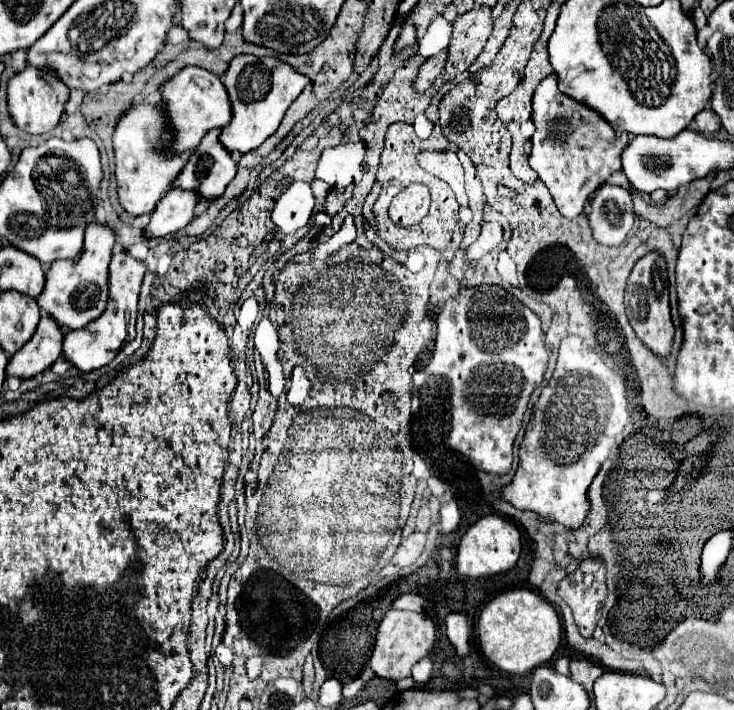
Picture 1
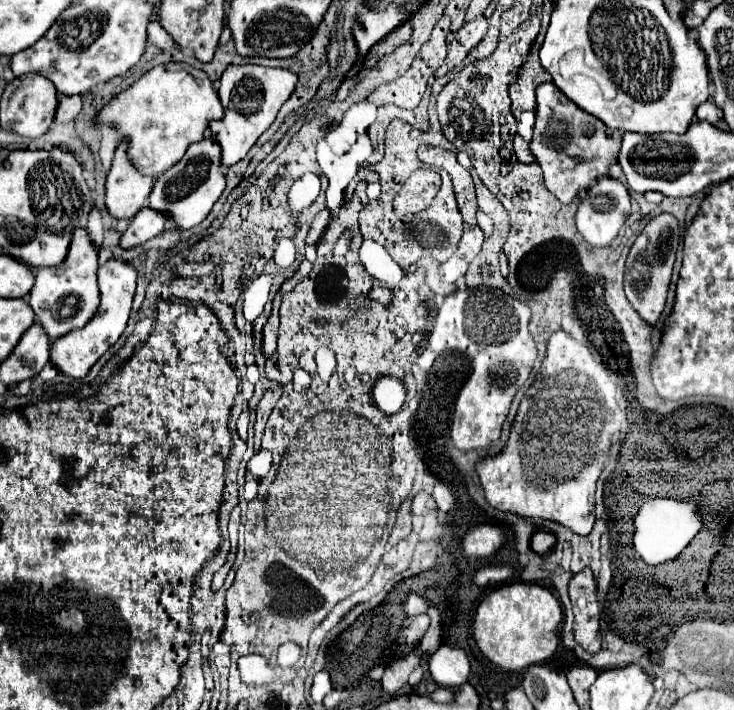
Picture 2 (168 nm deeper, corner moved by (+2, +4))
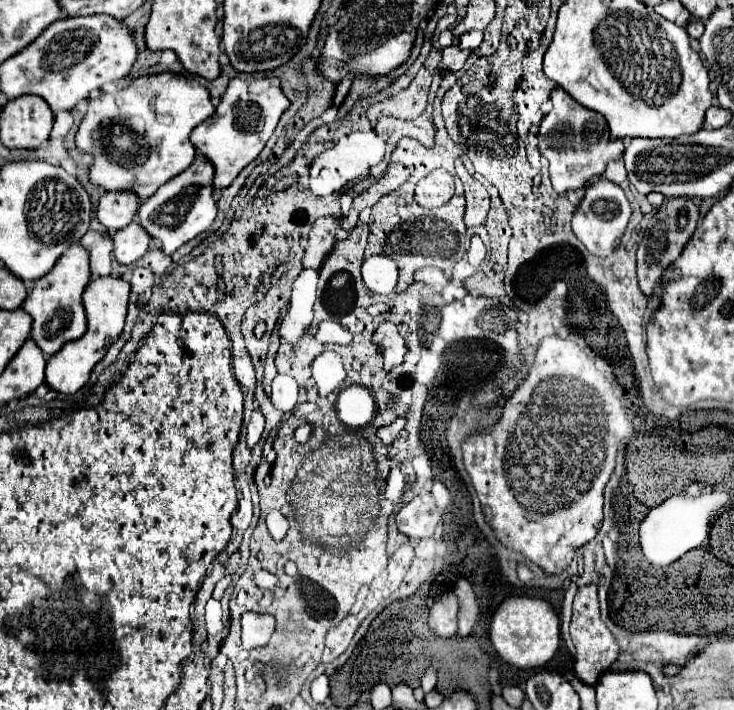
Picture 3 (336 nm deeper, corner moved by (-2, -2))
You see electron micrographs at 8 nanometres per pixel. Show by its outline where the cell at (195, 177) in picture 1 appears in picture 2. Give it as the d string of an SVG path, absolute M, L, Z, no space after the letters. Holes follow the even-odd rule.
M204 137L200 143L194 143L188 147L184 159L176 163L176 167L170 167L164 175L160 175L154 181L154 187L148 195L148 201L154 211L162 211L168 215L168 219L174 223L178 231L192 229L200 225L206 215L210 213L212 205L218 201L226 187L224 179L224 167L220 167L220 145L212 137Z

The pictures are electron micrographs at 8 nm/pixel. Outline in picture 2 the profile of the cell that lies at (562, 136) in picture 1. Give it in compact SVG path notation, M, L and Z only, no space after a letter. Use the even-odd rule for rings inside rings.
M554 83L540 85L536 89L536 101L538 109L530 151L544 171L548 191L552 191L562 203L572 203L580 191L604 177L610 165L618 161L622 135L610 135L608 127L598 117L582 111Z

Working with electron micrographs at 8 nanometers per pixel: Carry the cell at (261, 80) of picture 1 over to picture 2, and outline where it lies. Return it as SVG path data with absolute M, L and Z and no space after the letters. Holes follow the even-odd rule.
M232 65L224 71L218 91L220 103L224 107L224 117L208 123L212 139L216 139L216 143L222 147L224 167L244 159L258 137L274 123L282 103L292 95L296 79L298 75L288 69L270 69L260 65Z

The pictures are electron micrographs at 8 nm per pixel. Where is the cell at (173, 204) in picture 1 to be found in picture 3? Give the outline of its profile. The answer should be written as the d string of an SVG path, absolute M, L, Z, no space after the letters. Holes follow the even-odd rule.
M132 221L128 227L114 233L114 257L122 265L130 265L138 261L150 245L148 233L140 229L138 221Z

